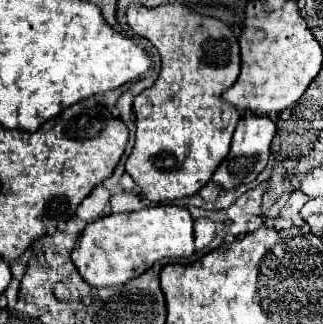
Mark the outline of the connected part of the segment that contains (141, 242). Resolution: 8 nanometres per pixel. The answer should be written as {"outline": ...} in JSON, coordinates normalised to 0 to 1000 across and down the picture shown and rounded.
{"outline":[[[492,633],[406,657],[344,657],[276,688],[245,731],[220,799],[276,880],[331,886],[381,880],[387,867],[430,855],[492,799],[591,793],[598,775],[598,670],[585,651],[548,633]]]}

